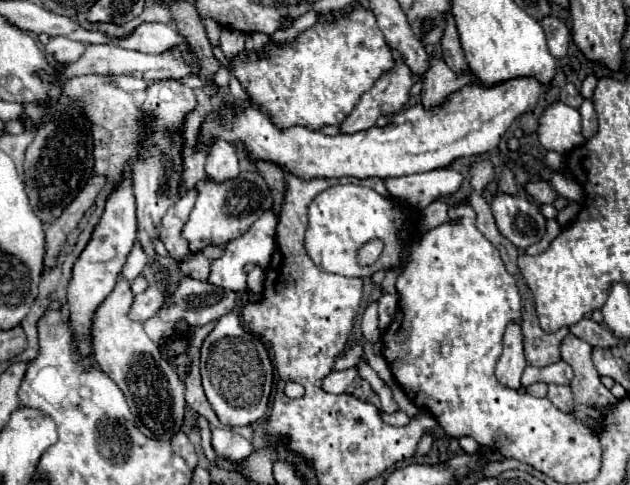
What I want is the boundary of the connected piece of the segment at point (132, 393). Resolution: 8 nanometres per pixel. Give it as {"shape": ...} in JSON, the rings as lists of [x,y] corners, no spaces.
{"shape":[[[118,278],[112,294],[102,302],[92,320],[94,360],[124,392],[140,432],[148,438],[168,442],[176,432],[180,432],[184,422],[184,380],[180,380],[178,372],[164,360],[160,348],[146,336],[142,324],[132,322],[126,316],[132,300],[134,294],[130,290],[130,282]]]}

